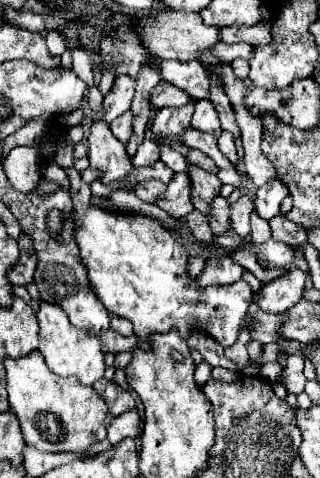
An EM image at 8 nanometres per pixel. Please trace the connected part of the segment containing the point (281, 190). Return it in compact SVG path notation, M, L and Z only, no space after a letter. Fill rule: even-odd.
M274 178L268 184L264 184L262 188L258 188L254 208L260 214L260 218L272 220L274 216L278 216L280 214L280 204L282 204L286 194L288 194L288 188L278 178Z

